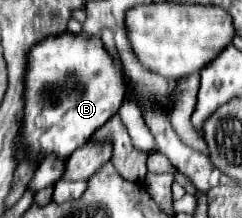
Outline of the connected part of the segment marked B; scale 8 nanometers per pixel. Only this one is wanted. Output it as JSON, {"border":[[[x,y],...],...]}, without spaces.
{"border":[[[61,33],[61,35],[51,35],[43,41],[39,41],[31,53],[29,53],[29,63],[27,63],[27,73],[25,73],[25,127],[23,127],[23,139],[27,143],[23,159],[33,157],[41,161],[47,155],[57,155],[61,159],[67,159],[75,149],[85,145],[89,137],[101,129],[113,115],[119,113],[121,103],[125,97],[133,97],[137,105],[139,103],[139,93],[135,83],[125,75],[119,59],[115,59],[103,45],[99,35],[89,35],[89,33]]]}

